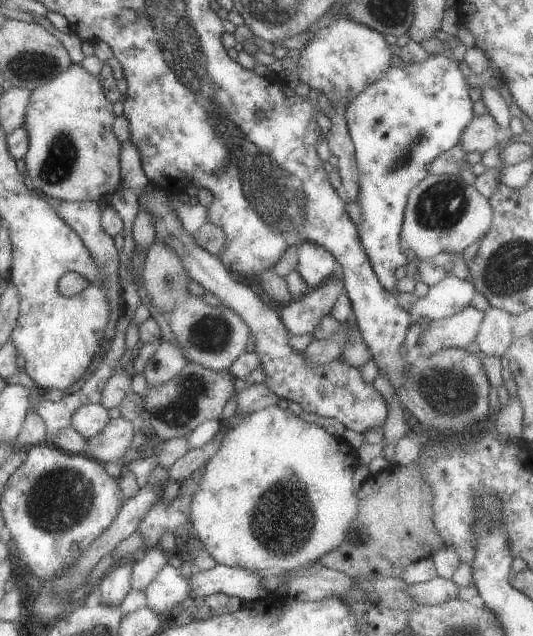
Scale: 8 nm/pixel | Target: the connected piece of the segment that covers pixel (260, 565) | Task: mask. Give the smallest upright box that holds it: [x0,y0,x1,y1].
[189,405,359,573]

